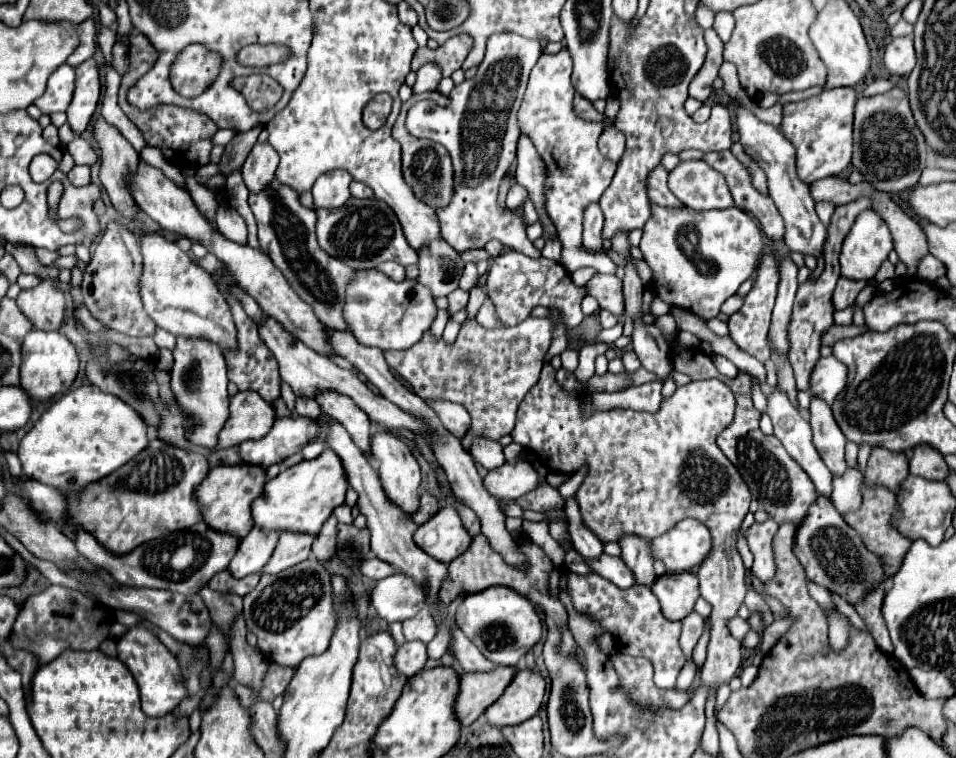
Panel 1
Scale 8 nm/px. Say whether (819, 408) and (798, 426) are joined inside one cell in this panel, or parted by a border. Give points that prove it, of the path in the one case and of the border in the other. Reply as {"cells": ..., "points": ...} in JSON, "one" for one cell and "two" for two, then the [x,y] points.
{"cells":"two","points":[[808,418],[813,435],[813,444],[817,448],[817,452],[825,466],[834,475]]}

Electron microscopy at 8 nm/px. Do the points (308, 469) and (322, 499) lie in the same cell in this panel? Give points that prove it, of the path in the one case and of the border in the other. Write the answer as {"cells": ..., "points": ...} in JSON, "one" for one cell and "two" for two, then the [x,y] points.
{"cells":"one","points":[[305,494],[322,496]]}

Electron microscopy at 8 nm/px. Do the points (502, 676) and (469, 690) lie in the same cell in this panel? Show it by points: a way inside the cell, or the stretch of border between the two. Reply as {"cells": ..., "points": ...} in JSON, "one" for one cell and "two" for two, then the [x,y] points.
{"cells":"one","points":[[485,685]]}

